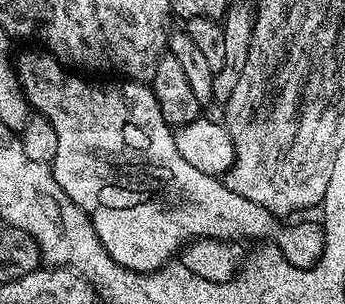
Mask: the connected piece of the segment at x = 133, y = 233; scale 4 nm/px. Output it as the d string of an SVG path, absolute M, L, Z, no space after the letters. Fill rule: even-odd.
M33 50L24 52L19 59L17 56L16 74L18 76L18 84L22 87L23 93L26 94L26 99L29 101L31 108L37 114L43 115L52 125L52 129L56 129L56 153L54 154L54 162L52 164L56 185L90 218L90 224L100 241L100 245L104 245L104 249L108 253L108 257L112 257L112 261L116 261L120 266L129 271L141 271L143 273L159 271L161 267L171 262L191 239L229 239L231 241L262 239L258 241L272 241L273 246L278 247L282 256L294 267L313 267L322 258L322 250L326 242L322 236L321 226L317 222L294 223L291 227L281 227L278 224L281 222L279 222L271 211L264 209L256 201L248 201L244 197L240 197L240 193L232 193L232 189L228 189L225 182L219 176L200 173L200 169L196 169L193 165L188 165L188 161L184 161L184 157L180 157L180 153L176 149L174 131L164 121L164 113L160 113L160 105L154 96L153 86L132 79L110 81L114 83L89 83L86 80L89 78L67 69L45 50Z

